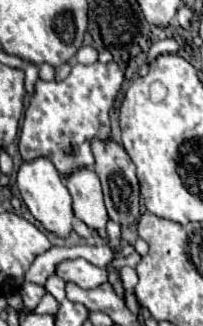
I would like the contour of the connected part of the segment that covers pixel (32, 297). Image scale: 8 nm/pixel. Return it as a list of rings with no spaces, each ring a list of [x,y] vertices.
[[[24,282],[22,288],[20,288],[20,294],[22,294],[22,300],[26,304],[28,310],[34,310],[36,304],[42,300],[42,296],[46,294],[46,288],[40,286],[40,284],[34,284],[34,282]]]

